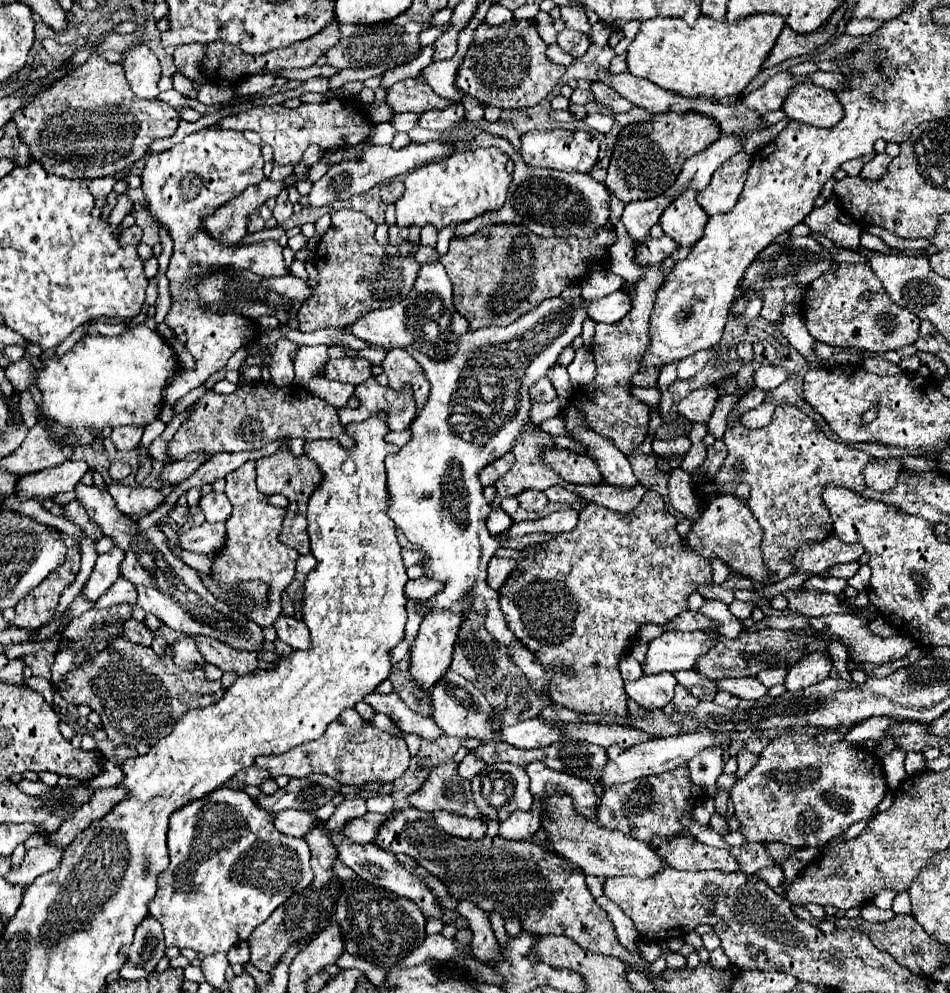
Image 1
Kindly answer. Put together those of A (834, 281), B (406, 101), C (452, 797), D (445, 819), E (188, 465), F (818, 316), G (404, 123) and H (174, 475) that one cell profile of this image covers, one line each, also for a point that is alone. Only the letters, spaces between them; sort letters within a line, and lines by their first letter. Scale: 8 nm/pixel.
A F
B
C
D
E H
G

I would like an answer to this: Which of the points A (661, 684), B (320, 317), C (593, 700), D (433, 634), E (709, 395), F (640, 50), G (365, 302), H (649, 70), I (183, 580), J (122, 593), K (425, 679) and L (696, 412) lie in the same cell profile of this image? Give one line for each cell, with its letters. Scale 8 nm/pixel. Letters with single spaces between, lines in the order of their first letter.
A
B G
C
D K
E L
F H
I
J

